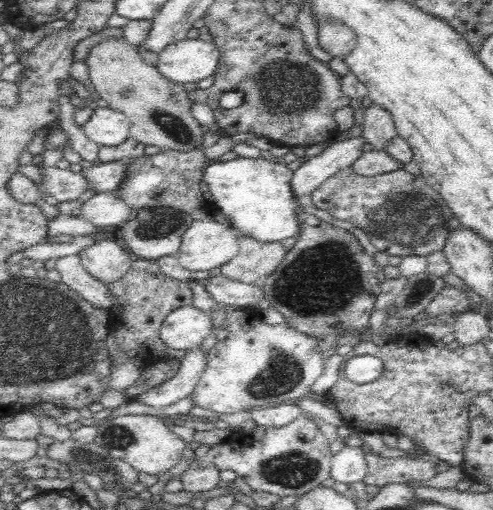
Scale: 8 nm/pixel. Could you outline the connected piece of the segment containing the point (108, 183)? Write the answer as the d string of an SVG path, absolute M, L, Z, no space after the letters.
M125 161L98 163L81 171L87 181L87 189L95 194L113 193L125 176Z

